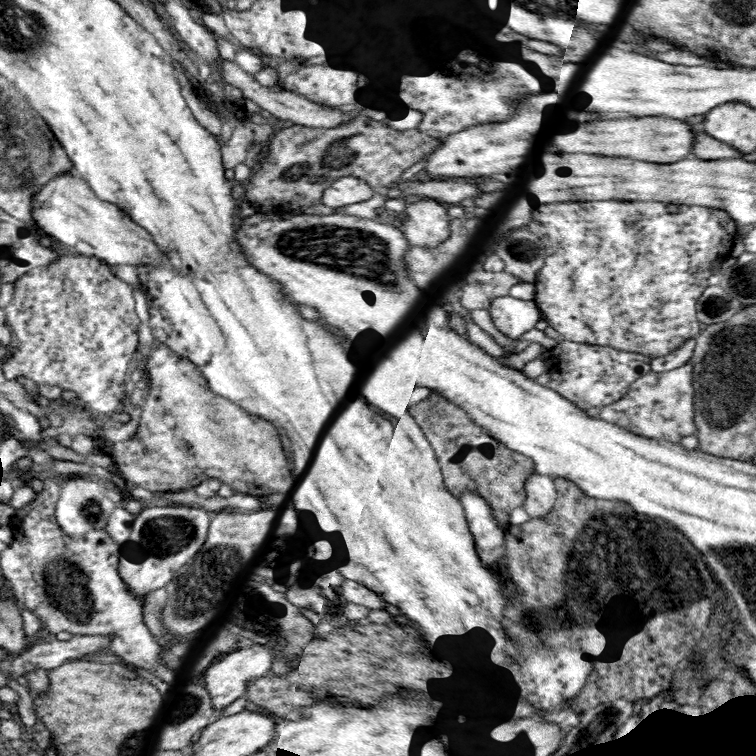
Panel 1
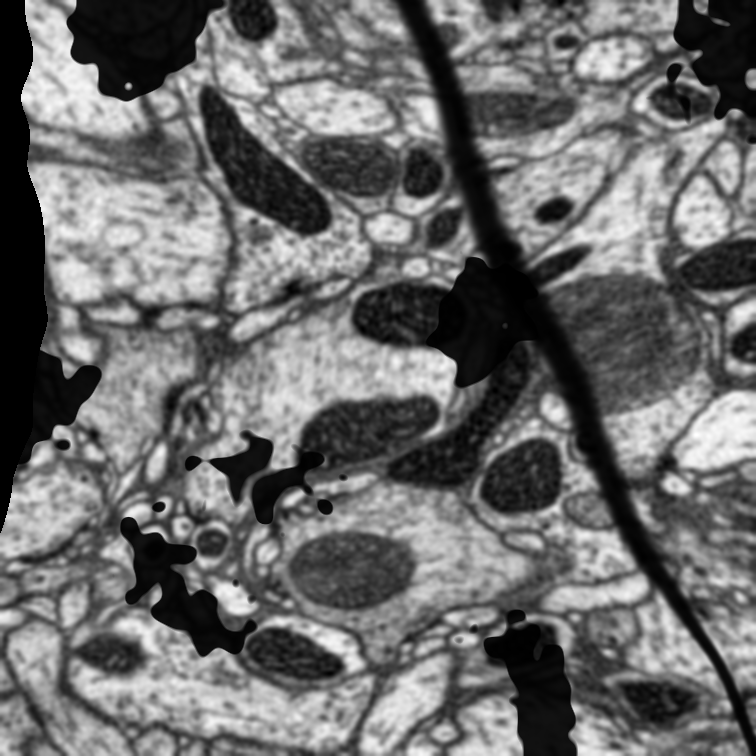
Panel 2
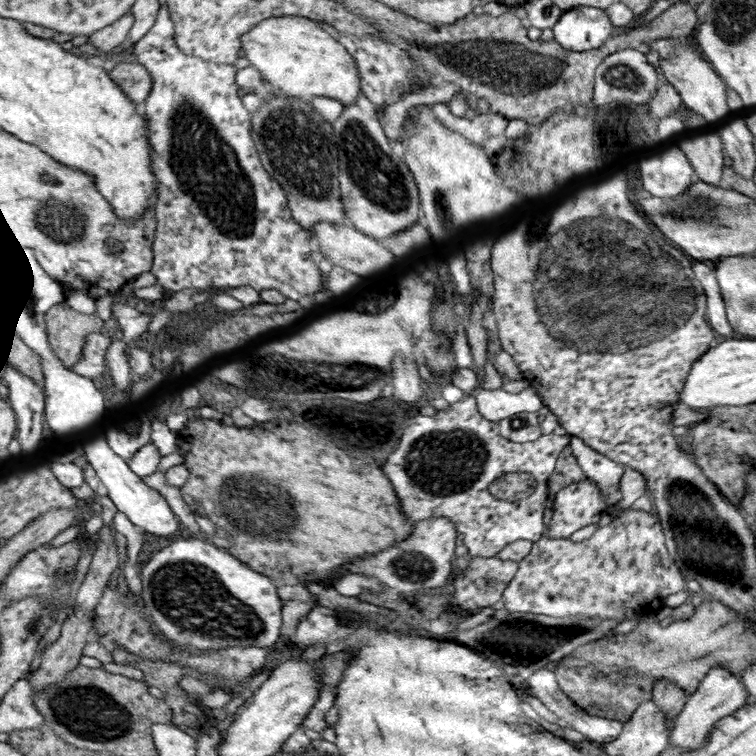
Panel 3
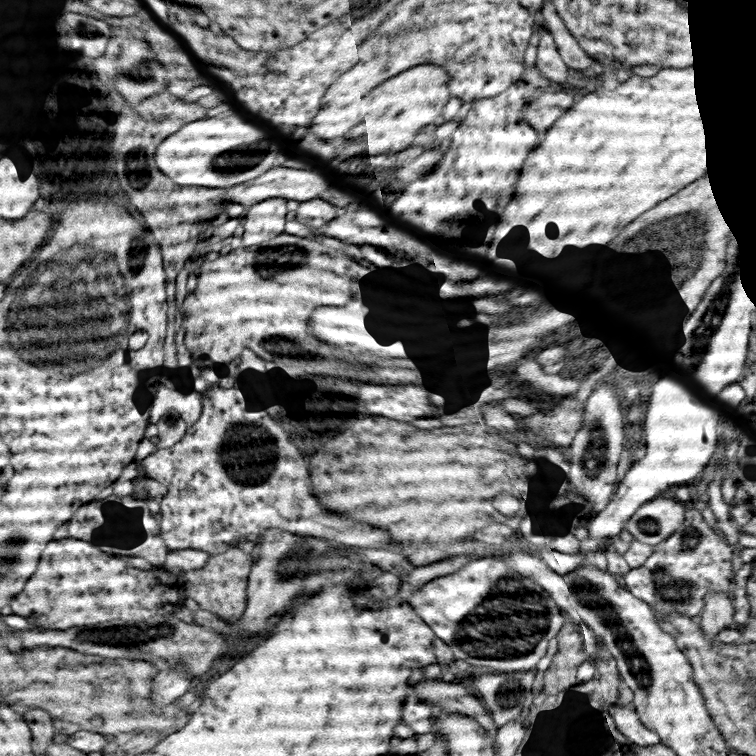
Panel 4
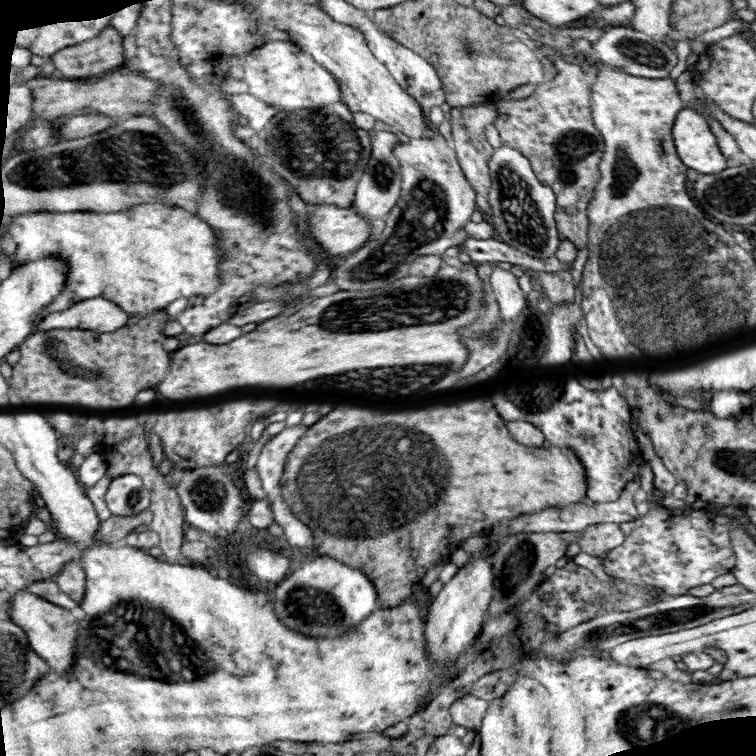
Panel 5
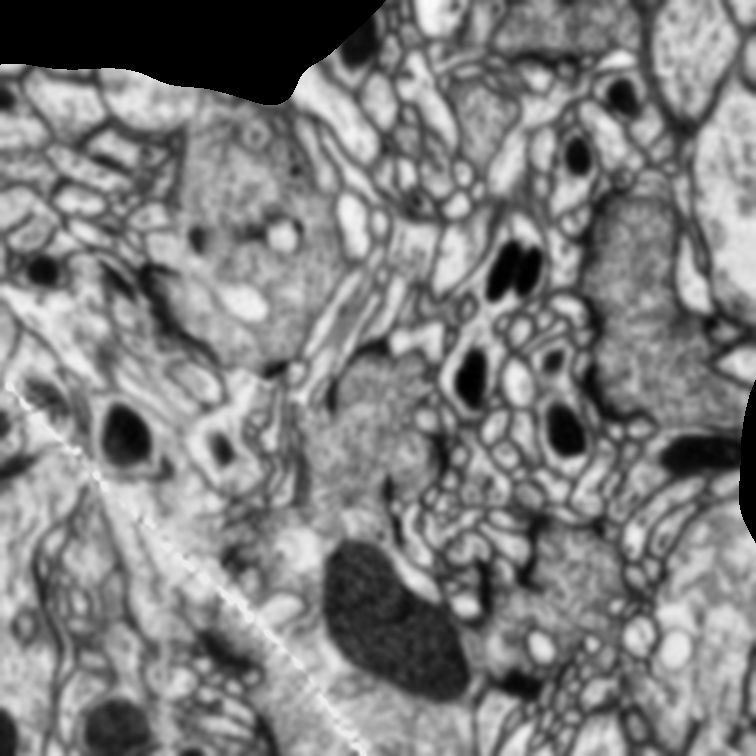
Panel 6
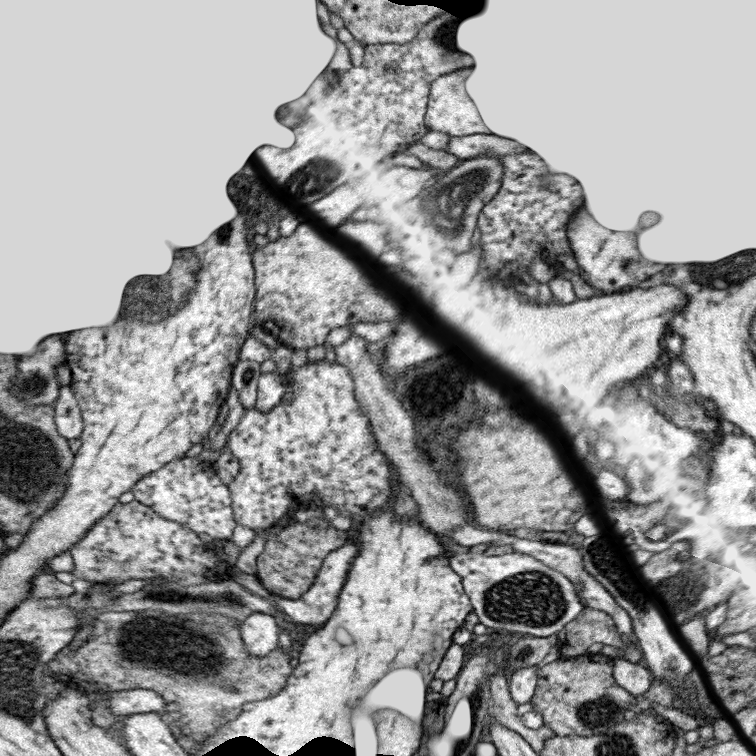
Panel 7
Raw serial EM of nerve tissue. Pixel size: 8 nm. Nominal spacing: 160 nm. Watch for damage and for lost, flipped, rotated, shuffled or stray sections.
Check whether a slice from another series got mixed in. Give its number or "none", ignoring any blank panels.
6

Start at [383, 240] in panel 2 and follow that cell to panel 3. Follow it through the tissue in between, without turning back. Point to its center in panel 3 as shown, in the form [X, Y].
[347, 249]

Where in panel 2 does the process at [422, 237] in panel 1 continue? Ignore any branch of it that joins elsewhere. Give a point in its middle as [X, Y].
[459, 225]

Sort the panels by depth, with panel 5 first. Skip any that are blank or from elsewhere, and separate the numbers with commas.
5, 2, 3, 4, 7, 1

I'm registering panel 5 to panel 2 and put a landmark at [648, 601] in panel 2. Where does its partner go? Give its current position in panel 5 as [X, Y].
[620, 518]

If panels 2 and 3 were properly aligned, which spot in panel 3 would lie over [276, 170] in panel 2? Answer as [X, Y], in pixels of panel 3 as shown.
[219, 143]

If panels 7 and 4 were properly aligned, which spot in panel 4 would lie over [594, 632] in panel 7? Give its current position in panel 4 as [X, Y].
[578, 649]

